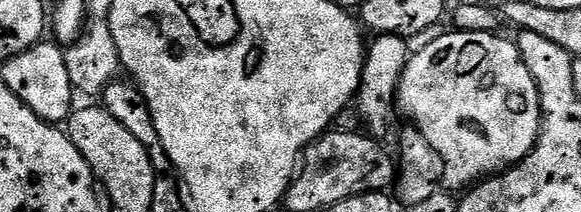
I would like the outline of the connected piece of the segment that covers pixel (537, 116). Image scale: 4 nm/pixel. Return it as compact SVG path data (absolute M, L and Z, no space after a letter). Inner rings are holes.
M450 30L447 36L436 37L411 55L398 83L397 111L418 123L417 131L442 159L442 182L447 189L469 189L475 182L521 162L534 148L544 123L538 87L520 58L517 43L509 44L500 37L492 32Z

